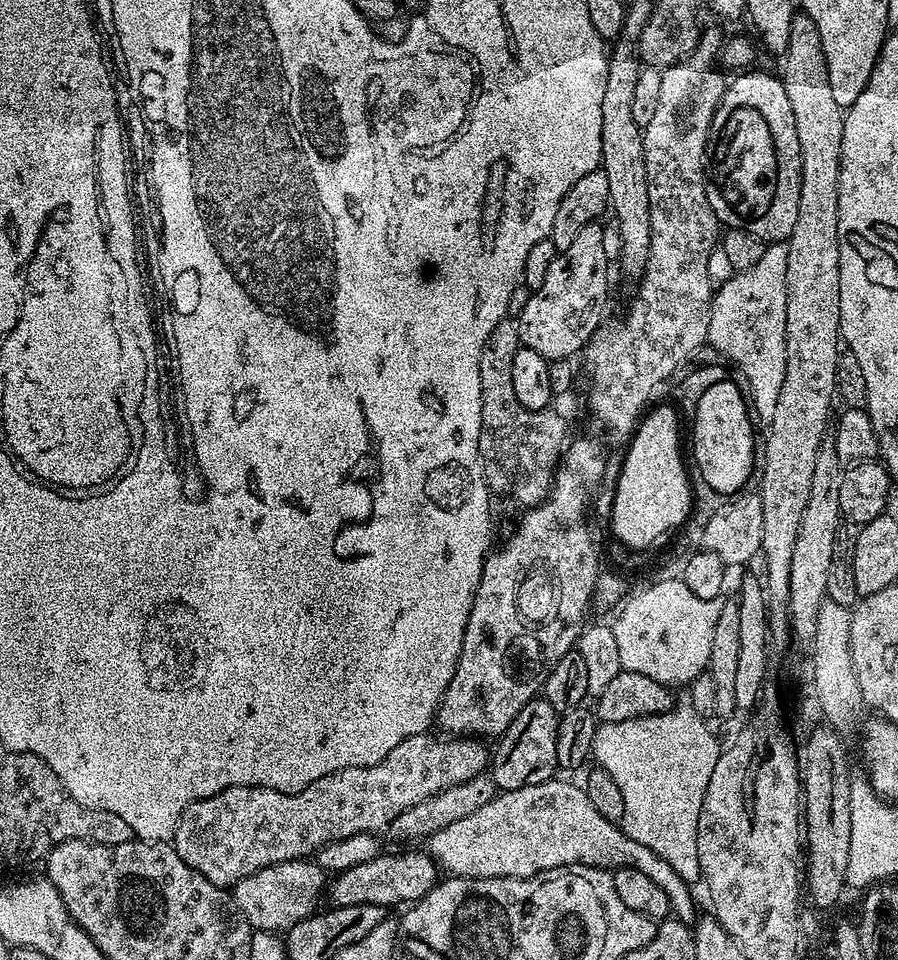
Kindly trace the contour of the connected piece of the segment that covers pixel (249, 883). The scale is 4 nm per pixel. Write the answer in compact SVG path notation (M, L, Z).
M311 859L287 860L242 878L237 884L231 885L230 895L255 931L284 934L321 907L320 896L322 900L326 892L324 879L324 869Z

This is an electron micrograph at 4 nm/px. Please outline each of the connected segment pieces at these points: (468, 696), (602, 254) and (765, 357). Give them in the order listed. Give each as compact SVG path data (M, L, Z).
M580 436L571 441L565 447L560 463L556 465L556 477L552 479L552 488L548 491L548 497L541 504L533 504L527 509L528 512L516 524L516 529L508 536L508 541L497 552L489 551L484 557L484 569L482 578L478 582L478 590L474 594L474 602L470 610L470 618L466 622L466 634L462 642L462 654L458 658L458 666L454 670L454 678L450 678L450 686L446 686L446 694L440 700L440 708L436 712L435 723L440 724L439 731L452 738L499 738L514 722L518 710L526 706L526 702L537 699L538 693L547 682L547 676L552 667L576 647L576 640L580 637L585 627L584 615L588 612L588 604L593 603L596 590L596 580L602 571L600 565L600 548L596 545L596 536L588 525L588 503L592 500L592 484L596 484L604 476L604 452L600 449L599 439L591 440L588 436Z
M599 223L587 224L574 234L574 242L566 246L564 252L557 252L554 262L550 262L550 270L546 270L546 279L531 293L532 296L520 308L520 316L516 320L520 343L530 350L538 350L542 358L547 360L566 360L583 353L584 346L600 327L604 316L604 303L608 300L608 268L610 261L606 258L606 250L602 247L602 227Z
M769 243L755 266L750 266L750 270L733 272L726 283L715 289L710 310L707 343L712 344L714 351L721 352L725 361L736 363L737 370L744 375L743 383L755 419L759 423L761 420L764 426L774 418L778 390L782 390L782 378L786 378L787 253L787 243Z

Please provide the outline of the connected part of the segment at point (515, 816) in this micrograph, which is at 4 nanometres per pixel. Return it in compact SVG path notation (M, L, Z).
M553 778L538 786L500 792L474 814L453 822L438 834L428 837L426 851L445 873L470 878L509 876L528 880L563 864L585 864L591 868L616 871L636 868L651 879L668 897L671 913L684 923L691 923L694 898L689 881L681 878L665 859L649 847L635 842L614 822L601 816L590 802L587 791L568 780Z

